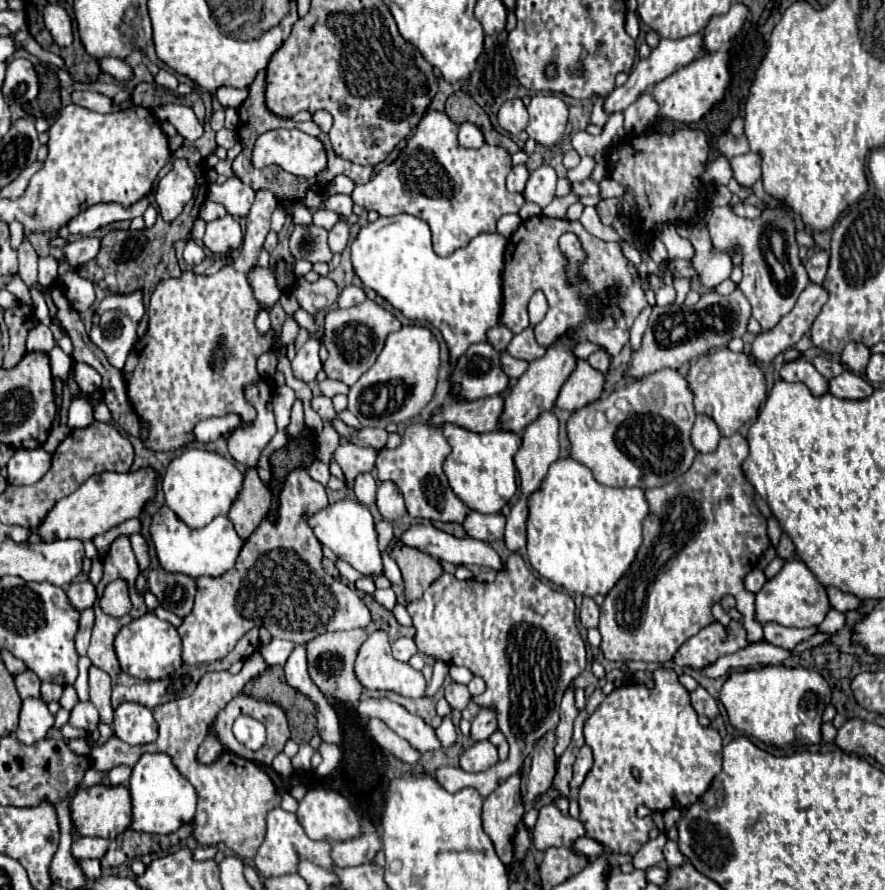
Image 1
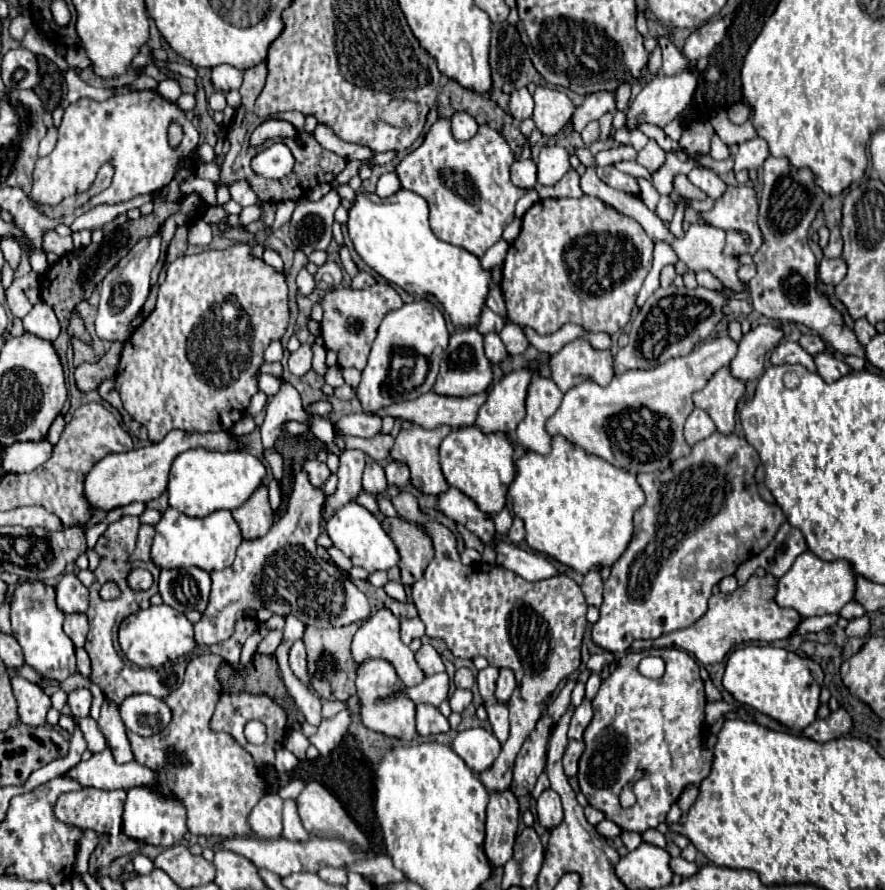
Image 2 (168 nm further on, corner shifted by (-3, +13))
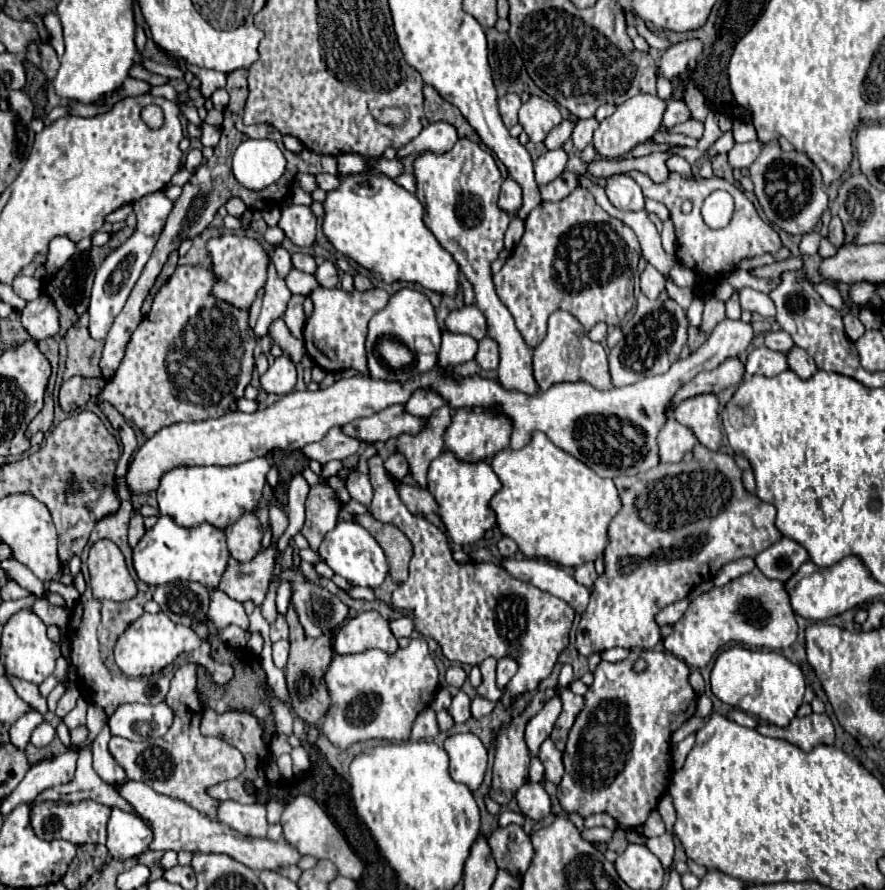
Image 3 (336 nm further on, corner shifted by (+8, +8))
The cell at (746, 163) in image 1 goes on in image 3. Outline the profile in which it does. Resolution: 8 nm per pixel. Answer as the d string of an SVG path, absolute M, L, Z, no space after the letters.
M746 142L746 144L734 144L734 148L728 152L728 164L732 170L742 170L748 168L754 160L756 154L760 154L760 144L758 142Z

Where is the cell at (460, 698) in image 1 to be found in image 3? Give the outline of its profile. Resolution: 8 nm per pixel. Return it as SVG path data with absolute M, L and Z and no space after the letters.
M450 666L450 668L446 670L446 682L448 682L450 686L462 688L464 680L466 680L466 672L462 670L462 666Z

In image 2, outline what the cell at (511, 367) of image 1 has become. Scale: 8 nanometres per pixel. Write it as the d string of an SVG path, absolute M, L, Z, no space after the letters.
M487 333L485 337L485 343L483 343L483 347L485 347L485 353L487 353L487 359L491 361L491 363L501 363L505 357L507 357L507 351L505 351L505 345L503 345L503 341L499 339L499 335L497 333Z

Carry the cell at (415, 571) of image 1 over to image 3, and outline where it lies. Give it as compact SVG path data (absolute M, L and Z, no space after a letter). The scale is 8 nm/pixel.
M370 512L356 516L356 522L360 526L364 526L376 538L376 542L382 546L382 550L386 554L386 560L388 560L392 580L398 582L398 584L406 582L408 564L414 556L414 546L406 538L406 534L402 530L398 530L396 526L392 526L392 524L378 522Z

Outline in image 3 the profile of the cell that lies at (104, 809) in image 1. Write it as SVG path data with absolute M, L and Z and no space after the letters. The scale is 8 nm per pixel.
M82 800L74 804L64 802L42 802L32 808L32 826L36 834L48 834L48 840L62 838L72 844L104 844L106 842L106 824L112 808L98 804L94 800Z

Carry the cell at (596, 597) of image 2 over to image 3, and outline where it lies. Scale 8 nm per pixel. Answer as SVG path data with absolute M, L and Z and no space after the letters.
M588 562L588 564L584 564L584 566L578 566L576 568L576 572L574 572L574 580L578 582L578 584L582 584L582 586L586 586L588 590L592 588L592 584L594 584L594 580L596 580L596 570L594 570L594 564L592 562Z

